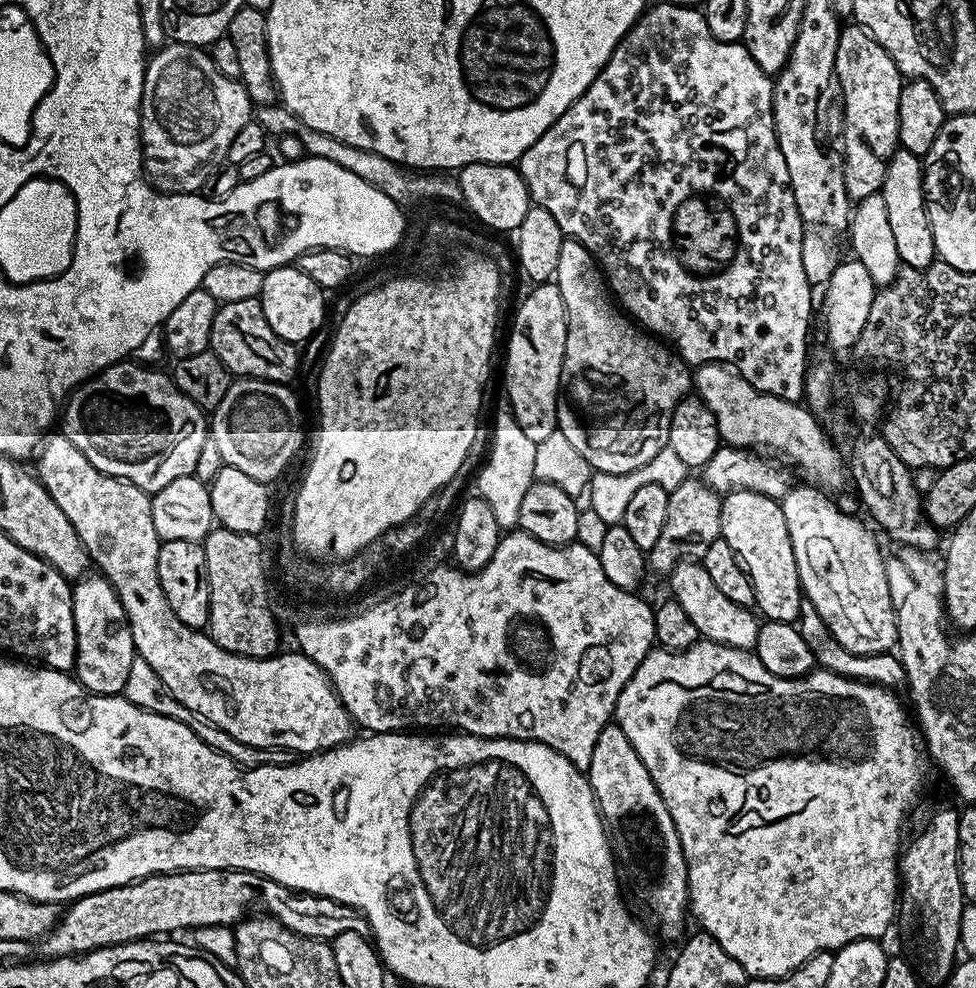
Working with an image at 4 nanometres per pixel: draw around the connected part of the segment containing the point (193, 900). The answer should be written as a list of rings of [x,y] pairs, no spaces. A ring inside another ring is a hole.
[[[189,868],[178,872],[158,872],[155,876],[133,880],[131,884],[123,884],[117,888],[107,888],[89,896],[81,896],[79,900],[71,901],[65,908],[68,909],[65,912],[63,909],[54,927],[39,941],[41,957],[79,956],[85,952],[93,952],[96,948],[109,948],[131,940],[146,940],[159,937],[161,934],[180,934],[189,928],[235,926],[249,915],[248,908],[265,908],[268,911],[265,913],[271,919],[282,922],[282,926],[286,926],[299,936],[315,940],[330,942],[338,938],[342,930],[357,932],[367,937],[372,935],[372,927],[363,912],[346,906],[334,898],[312,896],[308,892],[289,890],[284,885],[268,880],[264,876],[256,876],[253,872],[226,868]]]

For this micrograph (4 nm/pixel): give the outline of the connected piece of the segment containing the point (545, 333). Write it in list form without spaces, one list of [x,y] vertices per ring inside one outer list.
[[[540,282],[533,288],[536,289],[521,302],[512,320],[512,333],[508,336],[508,361],[504,364],[504,384],[508,387],[507,403],[512,405],[512,413],[518,426],[522,426],[522,434],[538,444],[558,428],[558,405],[562,400],[560,375],[566,354],[568,319],[562,294],[554,282]]]

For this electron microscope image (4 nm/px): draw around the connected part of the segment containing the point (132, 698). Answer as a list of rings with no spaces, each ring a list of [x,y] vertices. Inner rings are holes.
[[[135,655],[130,665],[130,674],[126,677],[126,686],[122,693],[124,699],[129,700],[134,706],[138,706],[147,712],[154,714],[162,714],[166,718],[174,718],[178,722],[182,722],[186,726],[190,726],[190,730],[194,730],[194,734],[198,734],[198,738],[202,738],[202,742],[206,742],[206,746],[210,746],[214,750],[221,752],[223,756],[230,757],[234,763],[245,768],[254,768],[257,764],[265,764],[266,766],[283,766],[283,764],[296,763],[298,756],[295,752],[289,752],[286,748],[264,748],[258,749],[254,746],[244,745],[238,742],[236,738],[232,738],[230,734],[218,726],[204,720],[194,710],[187,709],[182,702],[174,698],[168,692],[161,678],[150,667],[150,662],[146,662],[141,656]]]

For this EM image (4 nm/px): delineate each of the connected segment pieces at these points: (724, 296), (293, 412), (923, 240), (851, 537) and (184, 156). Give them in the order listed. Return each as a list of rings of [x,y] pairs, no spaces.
[[[656,4],[652,8],[651,5],[644,15],[637,20],[635,26],[618,42],[618,46],[610,54],[606,66],[597,74],[595,82],[543,132],[538,138],[538,142],[534,142],[534,146],[527,148],[519,158],[518,167],[528,187],[531,203],[535,207],[550,210],[554,222],[558,222],[558,226],[564,231],[565,237],[569,240],[582,242],[582,246],[586,246],[586,250],[596,259],[601,272],[604,273],[604,278],[608,281],[608,287],[613,297],[618,301],[619,307],[631,316],[641,328],[657,338],[663,338],[669,345],[674,346],[676,355],[689,366],[713,362],[731,366],[736,375],[746,382],[750,382],[750,386],[754,386],[759,392],[765,392],[768,396],[781,396],[783,400],[799,401],[804,394],[804,373],[810,363],[808,323],[812,320],[814,285],[808,281],[806,269],[802,267],[802,242],[804,241],[806,225],[803,218],[798,214],[798,206],[794,202],[794,194],[790,186],[790,170],[786,170],[786,158],[782,158],[782,150],[778,146],[776,127],[772,117],[773,87],[773,77],[769,73],[763,72],[758,66],[758,62],[754,62],[754,58],[750,58],[750,54],[745,50],[743,43],[722,42],[718,38],[714,38],[714,34],[710,34],[710,26],[706,26],[706,18],[699,7],[687,8],[684,4]]]
[[[237,379],[210,416],[210,439],[218,442],[225,465],[261,482],[276,480],[304,444],[304,420],[293,389],[269,380]]]
[[[897,147],[886,166],[886,178],[878,194],[886,202],[886,215],[890,217],[890,231],[894,234],[894,247],[898,250],[901,265],[905,268],[928,268],[937,263],[934,234],[924,205],[924,165],[921,157]]]
[[[809,484],[795,485],[781,500],[783,518],[794,547],[801,591],[818,611],[831,636],[854,654],[889,652],[897,643],[896,602],[892,600],[886,564],[875,536],[856,517],[844,512],[823,489]]]
[[[165,43],[164,47],[153,51],[147,61],[144,69],[144,89],[140,99],[140,143],[144,154],[144,170],[148,183],[152,187],[160,189],[161,192],[199,193],[207,185],[212,173],[227,161],[230,142],[234,142],[238,130],[242,130],[242,126],[246,126],[253,116],[254,105],[252,99],[246,94],[244,85],[239,80],[226,78],[226,74],[222,74],[222,70],[218,70],[218,66],[214,66],[211,55],[204,48],[196,48],[193,44]]]

